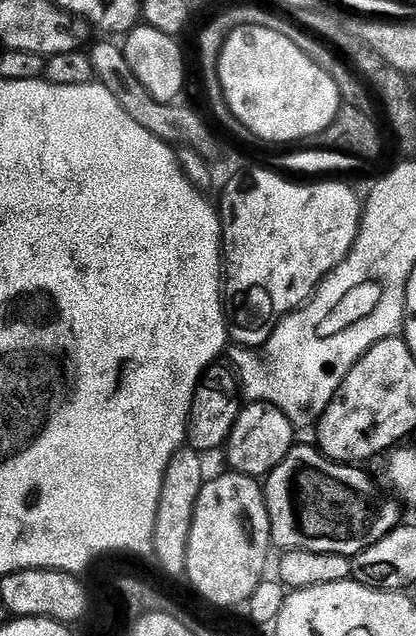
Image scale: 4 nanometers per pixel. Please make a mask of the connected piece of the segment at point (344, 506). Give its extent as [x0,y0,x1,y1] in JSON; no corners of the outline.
[264,444,396,556]

